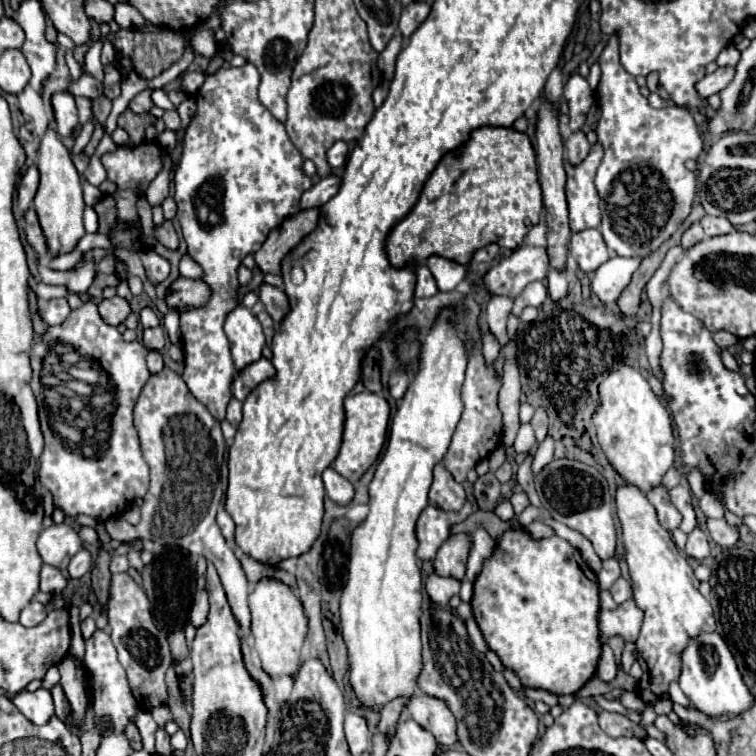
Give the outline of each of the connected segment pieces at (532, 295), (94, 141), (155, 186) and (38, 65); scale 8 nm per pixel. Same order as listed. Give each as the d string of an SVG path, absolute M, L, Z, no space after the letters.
M531 282L531 284L515 298L513 314L519 316L519 314L523 312L523 308L527 308L527 306L539 308L545 298L547 298L547 286L545 286L543 282Z
M95 119L95 130L91 137L91 140L87 144L87 146L84 148L84 152L91 157L100 142L101 138L103 137L103 134L101 134L101 131L103 130L103 127L97 120Z
M169 154L165 156L165 166L163 170L157 174L157 178L149 184L147 192L145 192L145 198L151 206L161 206L163 200L169 196L169 164L171 164L171 158Z
M25 42L23 48L21 48L23 56L27 58L29 66L31 66L31 88L35 92L43 92L43 86L45 86L45 80L53 74L53 70L57 68L57 54L33 54L33 42Z

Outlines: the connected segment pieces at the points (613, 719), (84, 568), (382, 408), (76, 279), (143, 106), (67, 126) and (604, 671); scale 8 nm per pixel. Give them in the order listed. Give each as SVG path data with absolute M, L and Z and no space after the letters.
M607 710L599 712L599 726L609 736L635 736L635 738L641 738L641 740L647 736L647 732L639 724L631 722L627 716L607 712Z
M79 550L73 558L71 558L71 562L69 562L69 566L67 566L67 572L69 572L69 578L81 578L81 576L85 576L89 570L91 570L91 554L87 552L87 550Z
M361 392L351 394L345 398L345 434L341 450L333 462L333 468L345 476L351 482L357 482L363 472L377 460L379 452L383 450L385 436L387 436L387 424L389 424L389 402L373 392Z
M83 262L69 272L55 272L55 270L49 270L47 266L41 266L39 274L45 284L61 284L61 286L67 286L69 292L85 294L95 278L95 266L91 262Z
M143 90L141 94L135 96L137 100L137 112L149 112L151 106L153 106L153 100L151 100L151 90Z
M57 92L53 96L53 108L55 108L55 120L57 120L57 132L59 136L71 136L79 128L79 116L77 106L71 94Z
M605 644L603 646L603 652L601 652L601 658L599 658L599 666L597 666L597 676L605 682L613 680L617 674L617 662L615 662L615 656L613 656L613 650Z

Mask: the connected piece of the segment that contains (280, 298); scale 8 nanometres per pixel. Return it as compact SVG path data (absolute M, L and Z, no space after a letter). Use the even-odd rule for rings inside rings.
M267 282L261 284L259 288L259 300L263 302L265 310L269 312L269 316L275 320L275 322L281 322L283 316L289 312L289 302L287 302L287 294Z

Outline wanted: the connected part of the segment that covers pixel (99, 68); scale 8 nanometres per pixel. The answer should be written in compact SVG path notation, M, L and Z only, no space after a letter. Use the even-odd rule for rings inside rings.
M97 40L89 46L89 50L85 54L85 70L87 70L87 74L91 74L97 80L103 80L103 64L99 60L101 48L103 48L103 40Z

